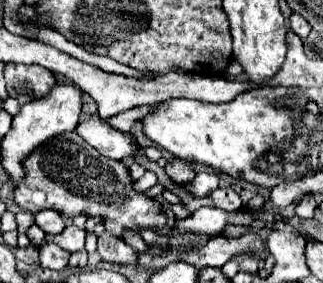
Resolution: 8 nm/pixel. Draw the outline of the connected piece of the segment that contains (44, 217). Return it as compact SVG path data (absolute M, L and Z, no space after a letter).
M43 210L35 214L35 224L47 234L59 234L67 222L55 210Z

